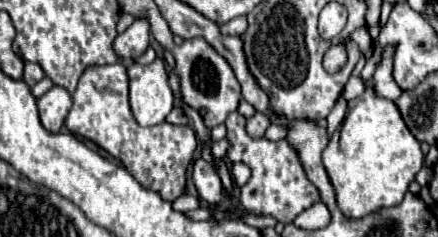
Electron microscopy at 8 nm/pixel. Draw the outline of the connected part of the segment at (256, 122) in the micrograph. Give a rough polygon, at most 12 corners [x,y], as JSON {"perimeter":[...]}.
{"perimeter":[[265,114],[247,118],[247,134],[263,138],[271,124]]}

